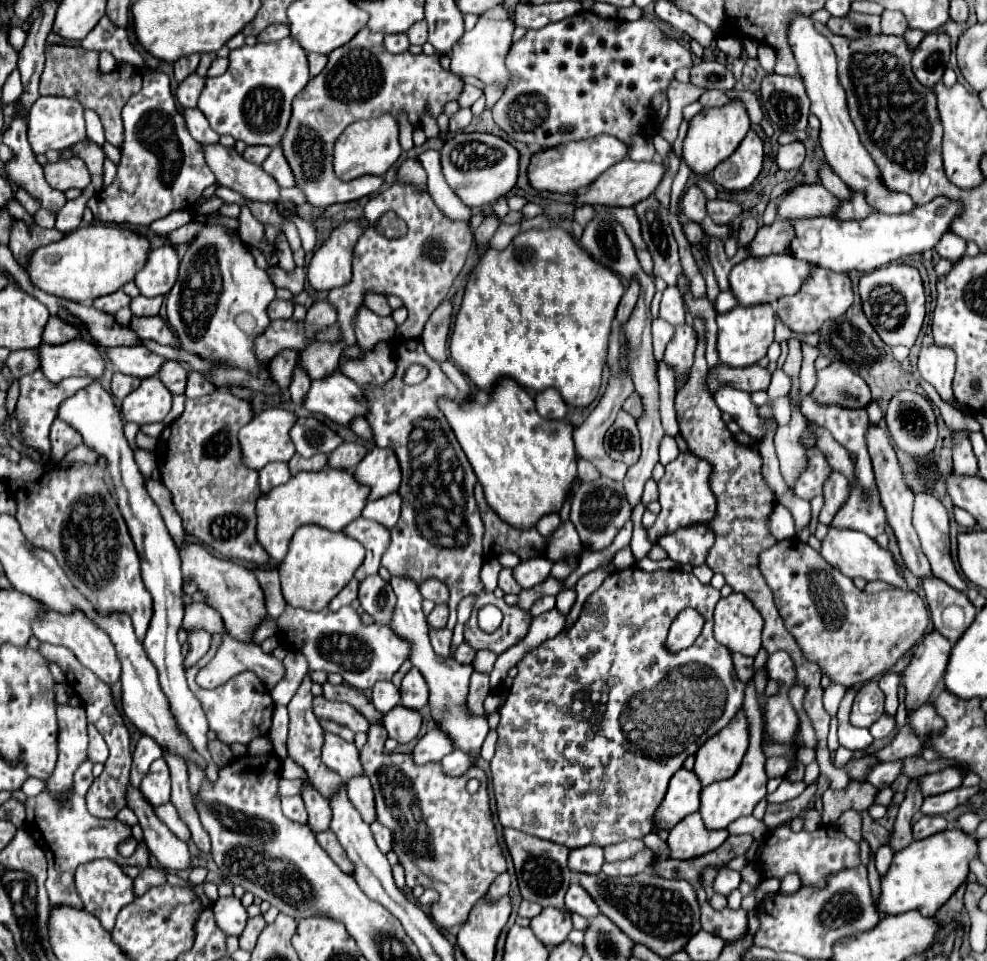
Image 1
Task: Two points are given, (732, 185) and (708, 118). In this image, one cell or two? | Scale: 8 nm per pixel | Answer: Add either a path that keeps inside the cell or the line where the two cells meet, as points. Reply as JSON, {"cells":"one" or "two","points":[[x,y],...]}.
{"cells":"two","points":[[710,175],[721,161],[724,161],[735,152],[735,149],[739,147],[739,143],[743,141],[745,135],[753,127]]}

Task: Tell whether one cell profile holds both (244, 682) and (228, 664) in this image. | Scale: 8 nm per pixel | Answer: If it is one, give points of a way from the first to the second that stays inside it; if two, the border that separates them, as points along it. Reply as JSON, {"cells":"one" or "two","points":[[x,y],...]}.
{"cells":"two","points":[[213,689],[224,685],[227,681],[231,680],[231,677],[243,671],[252,671],[263,681],[269,690]]}

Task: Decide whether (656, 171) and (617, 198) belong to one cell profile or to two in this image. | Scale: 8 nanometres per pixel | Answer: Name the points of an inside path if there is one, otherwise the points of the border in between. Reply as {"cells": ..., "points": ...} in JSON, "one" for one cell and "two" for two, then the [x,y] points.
{"cells":"one","points":[[636,183]]}

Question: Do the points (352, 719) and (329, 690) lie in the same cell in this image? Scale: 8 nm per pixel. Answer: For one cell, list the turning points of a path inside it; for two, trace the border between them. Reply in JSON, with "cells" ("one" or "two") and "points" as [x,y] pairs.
{"cells":"two","points":[[322,696],[329,701],[338,701],[352,705],[370,723]]}

